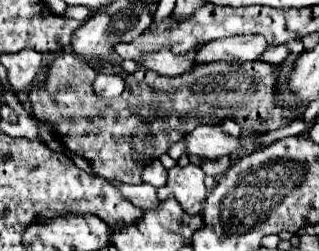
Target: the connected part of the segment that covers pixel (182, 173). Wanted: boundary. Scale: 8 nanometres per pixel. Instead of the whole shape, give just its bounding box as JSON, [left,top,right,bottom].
[159,164,207,214]

